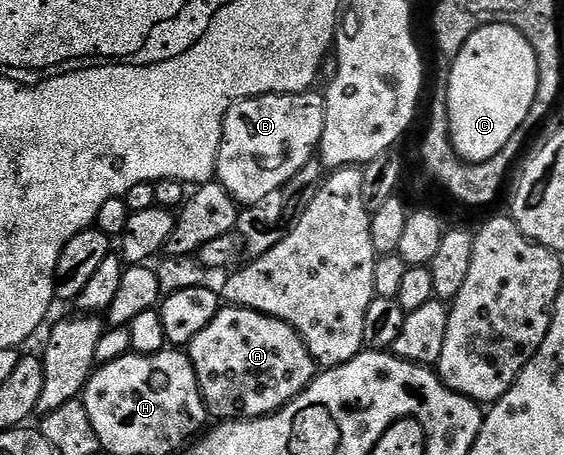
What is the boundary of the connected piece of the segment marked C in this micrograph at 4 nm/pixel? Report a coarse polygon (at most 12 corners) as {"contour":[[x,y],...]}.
{"contour":[[481,27],[450,62],[455,156],[493,159],[539,86],[521,31]]}

